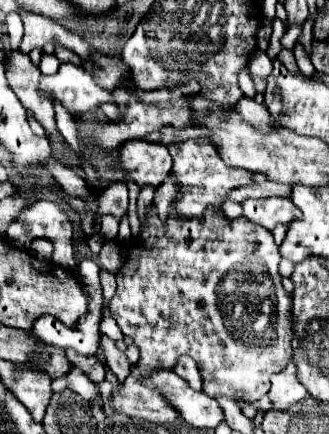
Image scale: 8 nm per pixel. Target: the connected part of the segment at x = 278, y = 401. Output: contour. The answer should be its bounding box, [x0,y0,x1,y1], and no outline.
[269,360,307,410]

